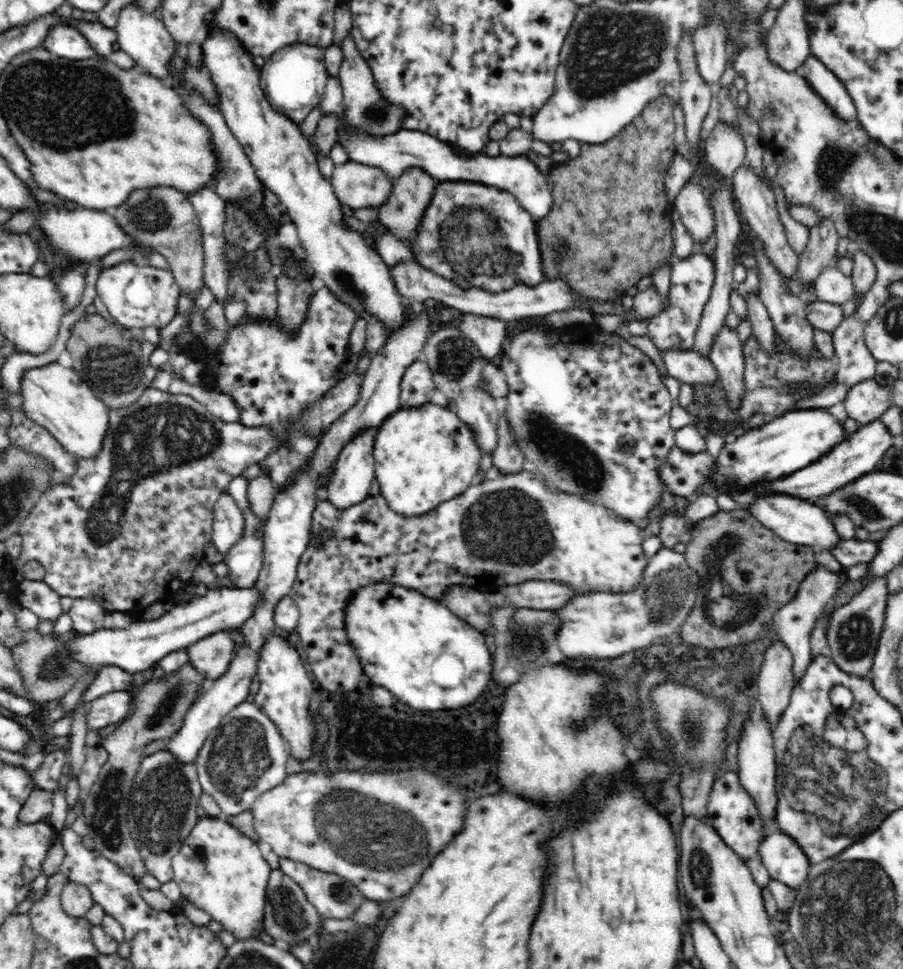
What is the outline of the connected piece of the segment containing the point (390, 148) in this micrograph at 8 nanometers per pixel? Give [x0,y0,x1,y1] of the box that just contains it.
[319,75,553,220]

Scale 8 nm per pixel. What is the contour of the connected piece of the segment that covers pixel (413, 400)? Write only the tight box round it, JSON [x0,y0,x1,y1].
[401,361,436,409]

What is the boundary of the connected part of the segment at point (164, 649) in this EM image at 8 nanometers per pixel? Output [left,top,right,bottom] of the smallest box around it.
[66,584,260,674]

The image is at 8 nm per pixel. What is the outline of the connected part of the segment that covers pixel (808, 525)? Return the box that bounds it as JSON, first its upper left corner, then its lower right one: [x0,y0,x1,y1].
[746,494,842,550]

